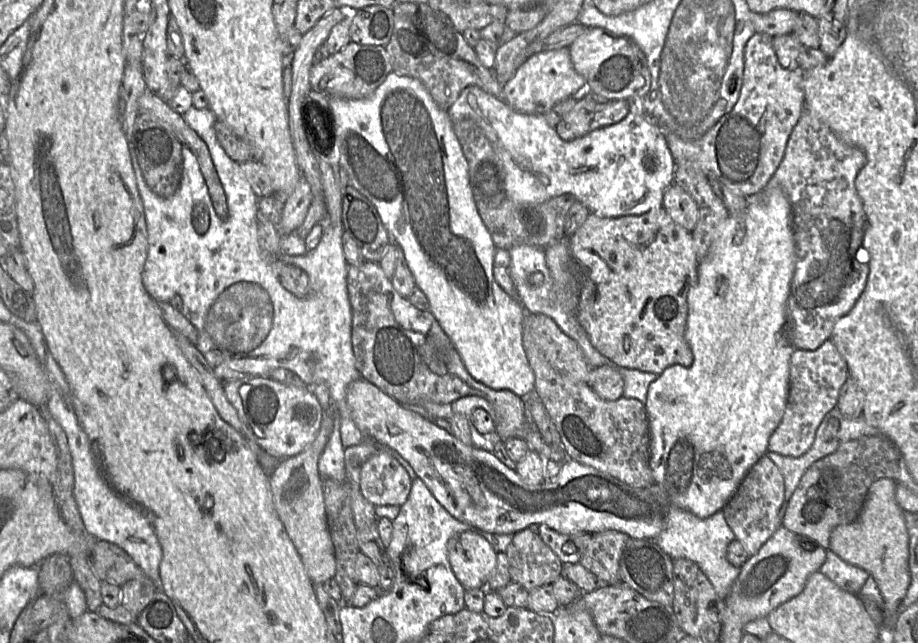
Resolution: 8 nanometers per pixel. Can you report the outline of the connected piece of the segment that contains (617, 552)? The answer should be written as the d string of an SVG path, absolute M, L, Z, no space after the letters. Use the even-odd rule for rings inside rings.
M615 530L591 535L579 563L607 585L620 583L620 558L629 536Z

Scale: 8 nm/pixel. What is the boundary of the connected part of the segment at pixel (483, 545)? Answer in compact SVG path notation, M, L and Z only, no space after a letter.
M465 531L447 544L452 571L465 589L485 589L497 566L497 552L482 536Z

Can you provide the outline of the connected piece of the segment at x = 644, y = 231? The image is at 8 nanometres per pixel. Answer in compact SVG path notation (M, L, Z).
M663 207L651 209L641 215L627 215L608 218L589 213L585 222L568 237L568 243L575 261L575 278L579 286L579 304L577 321L585 330L591 344L616 367L625 367L644 372L661 374L666 368L679 364L690 367L694 361L693 353L685 340L686 320L688 315L687 295L698 279L698 257L690 231L675 223Z

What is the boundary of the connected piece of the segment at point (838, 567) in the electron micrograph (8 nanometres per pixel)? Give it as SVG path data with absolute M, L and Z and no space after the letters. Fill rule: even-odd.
M829 549L827 550L826 560L819 572L838 587L854 595L859 594L869 577L867 571L847 563Z

